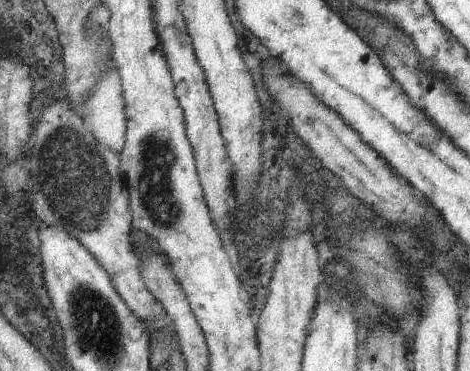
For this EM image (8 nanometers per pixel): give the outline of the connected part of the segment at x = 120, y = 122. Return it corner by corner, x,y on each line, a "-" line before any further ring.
105,73
105,77
91,93
93,95
89,97
89,103
81,107
85,127
109,149
121,151
129,133
125,85
121,73

